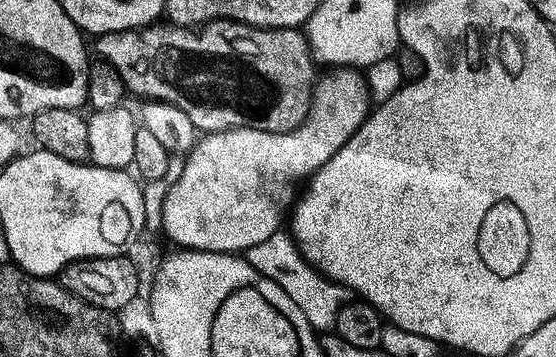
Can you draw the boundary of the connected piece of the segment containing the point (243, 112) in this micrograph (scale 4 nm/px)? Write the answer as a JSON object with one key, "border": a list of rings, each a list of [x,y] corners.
{"border":[[[208,22],[202,28],[156,24],[154,26],[147,26],[143,30],[130,30],[129,32],[121,32],[120,34],[105,34],[96,42],[99,43],[93,46],[94,53],[96,50],[103,57],[100,59],[119,73],[121,80],[132,95],[136,94],[137,97],[141,98],[140,100],[168,103],[178,103],[181,94],[183,98],[191,95],[191,106],[195,106],[195,110],[191,110],[191,114],[195,114],[195,118],[199,118],[199,122],[203,122],[203,118],[215,118],[215,122],[223,122],[223,126],[230,126],[232,130],[248,129],[269,132],[270,134],[288,134],[296,130],[301,124],[305,124],[305,120],[311,111],[311,101],[315,95],[317,85],[317,73],[315,74],[317,63],[315,61],[315,53],[312,52],[311,46],[307,42],[307,35],[302,29],[258,30],[240,22]]]}

